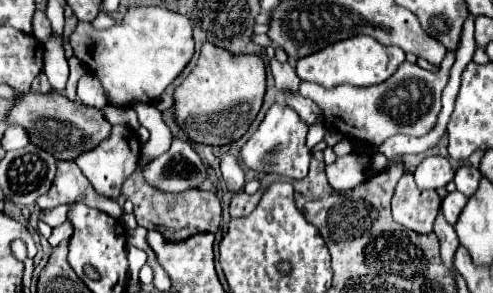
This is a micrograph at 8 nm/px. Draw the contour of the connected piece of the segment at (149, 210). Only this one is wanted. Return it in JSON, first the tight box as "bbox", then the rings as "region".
{"bbox":[122,156,221,242],"region":[[[141,156],[137,162],[137,170],[123,183],[122,195],[133,202],[133,214],[137,218],[137,224],[141,224],[147,230],[159,230],[163,238],[169,242],[183,242],[199,232],[217,232],[221,222],[221,200],[215,192],[205,190],[185,190],[181,194],[167,194],[161,190],[155,190],[147,180],[143,178],[143,166],[147,166],[151,158]]]}

